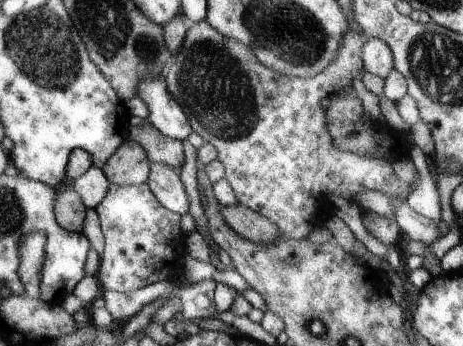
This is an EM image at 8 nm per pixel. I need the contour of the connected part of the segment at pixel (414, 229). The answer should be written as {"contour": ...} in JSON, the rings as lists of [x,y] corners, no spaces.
{"contour":[[[406,200],[395,206],[394,215],[401,233],[405,233],[410,241],[422,241],[431,246],[442,237],[438,223],[414,212]]]}

